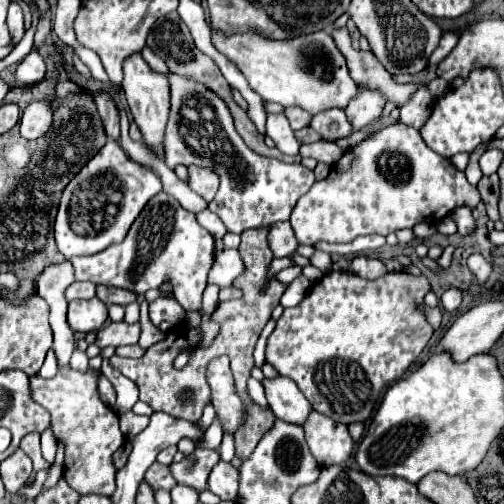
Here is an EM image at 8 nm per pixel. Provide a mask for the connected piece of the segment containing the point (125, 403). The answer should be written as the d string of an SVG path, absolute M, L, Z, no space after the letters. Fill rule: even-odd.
M108 359L102 361L102 373L110 379L110 383L114 385L114 389L116 389L116 393L118 393L118 399L116 399L116 403L114 403L114 411L116 411L118 415L130 411L132 405L138 401L136 383L130 381L128 377L124 377L120 371L112 369L112 367L108 365Z

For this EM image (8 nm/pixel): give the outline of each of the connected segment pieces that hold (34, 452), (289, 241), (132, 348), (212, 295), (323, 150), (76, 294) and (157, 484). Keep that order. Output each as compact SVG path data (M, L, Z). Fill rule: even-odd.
M28 433L22 443L20 443L20 449L34 461L34 471L46 467L48 463L42 459L40 455L40 433Z
M280 221L280 223L272 225L270 235L268 235L268 243L272 247L274 257L290 257L292 253L296 253L298 241L292 233L290 221Z
M136 344L117 347L115 350L115 354L120 357L138 358L144 355L145 351L145 349Z
M214 283L206 285L204 295L202 295L202 309L200 309L202 315L210 315L218 307L218 291L220 291L220 287Z
M318 141L316 143L302 145L299 153L302 158L311 157L318 162L328 165L336 163L344 154L340 147L328 141Z
M74 281L74 283L66 289L64 297L66 297L66 301L92 299L94 293L96 293L96 285L94 285L94 283L88 283L88 281Z
M154 463L148 467L148 471L144 473L144 481L152 487L152 491L160 491L160 489L172 489L176 485L176 481L172 481L172 475L168 473L168 467Z

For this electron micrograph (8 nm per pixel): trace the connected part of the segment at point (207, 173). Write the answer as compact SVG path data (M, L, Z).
M190 165L188 167L188 185L194 193L198 193L202 199L206 199L210 203L220 187L220 177L210 167Z

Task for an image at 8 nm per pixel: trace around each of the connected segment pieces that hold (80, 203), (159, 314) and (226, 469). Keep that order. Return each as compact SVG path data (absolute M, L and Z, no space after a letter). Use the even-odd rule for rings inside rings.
M108 139L108 143L68 183L68 189L64 189L54 225L58 251L70 259L74 255L96 255L102 249L124 241L144 205L160 191L160 177L152 169L132 161L118 141ZM72 223L76 223L76 231Z
M158 297L156 301L150 303L150 321L154 325L160 325L162 321L168 321L170 325L178 325L184 319L184 309L176 299L168 297Z
M220 461L218 465L214 465L208 477L208 489L224 501L234 501L238 493L238 471L230 463Z

